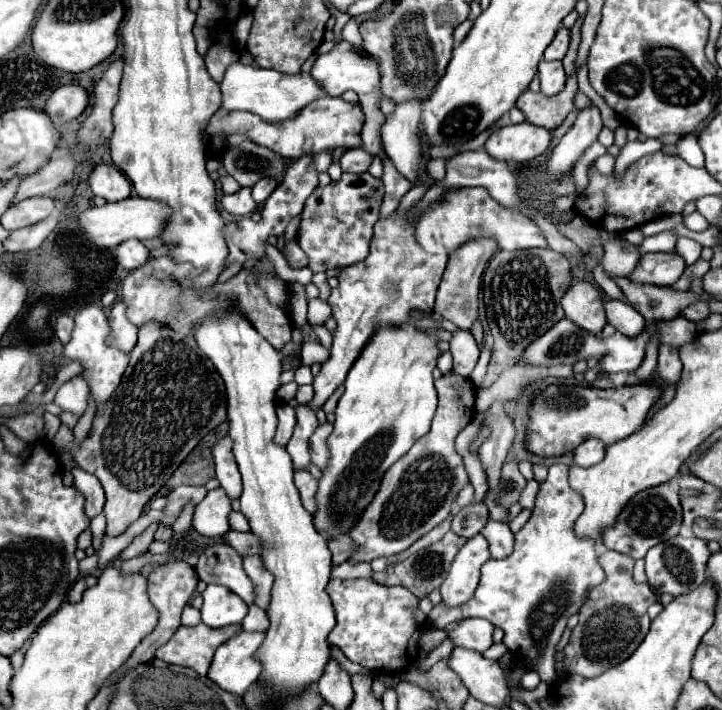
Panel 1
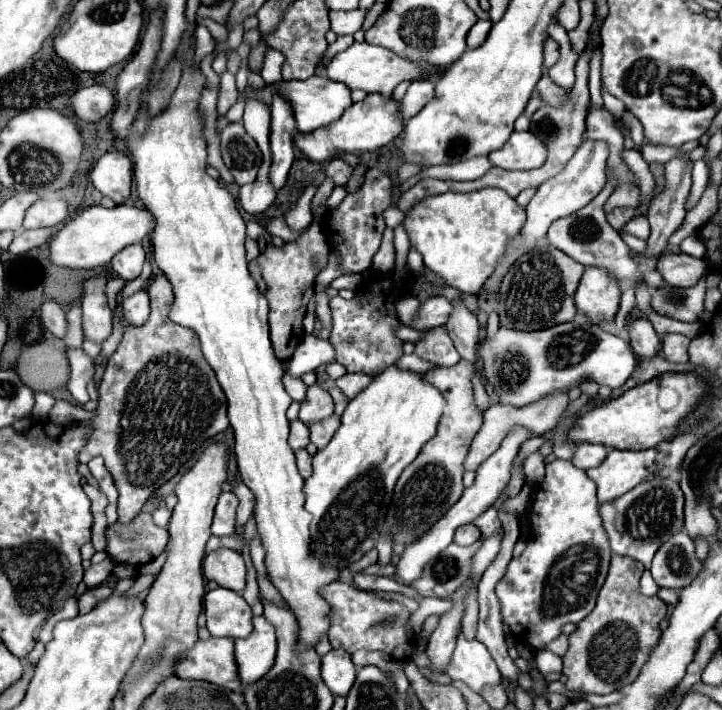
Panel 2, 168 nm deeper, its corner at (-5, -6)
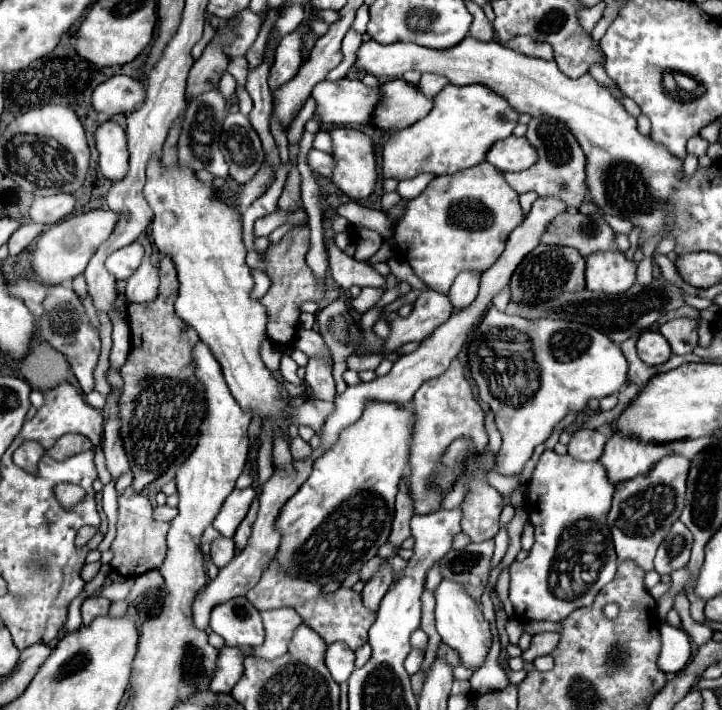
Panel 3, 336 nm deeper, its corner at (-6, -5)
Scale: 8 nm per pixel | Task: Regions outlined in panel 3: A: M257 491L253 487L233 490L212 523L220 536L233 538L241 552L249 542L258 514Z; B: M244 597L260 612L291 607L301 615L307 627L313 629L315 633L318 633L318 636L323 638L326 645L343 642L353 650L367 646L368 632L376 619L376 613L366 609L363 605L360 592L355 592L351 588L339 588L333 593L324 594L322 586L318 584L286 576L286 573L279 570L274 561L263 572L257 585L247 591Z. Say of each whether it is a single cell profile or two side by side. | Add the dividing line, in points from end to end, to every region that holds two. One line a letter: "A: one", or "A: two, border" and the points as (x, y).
A: two, border (257, 500), (248, 507), (246, 514), (231, 537)
B: one

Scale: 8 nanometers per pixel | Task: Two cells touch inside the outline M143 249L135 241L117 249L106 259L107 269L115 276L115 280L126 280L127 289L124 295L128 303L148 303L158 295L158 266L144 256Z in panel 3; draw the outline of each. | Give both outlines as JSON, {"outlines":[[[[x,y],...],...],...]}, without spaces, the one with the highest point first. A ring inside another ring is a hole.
{"outlines":[[[[135,241],[122,249],[117,249],[107,257],[106,266],[115,280],[129,279],[134,270],[144,261],[144,248]]],[[[145,257],[126,282],[127,289],[124,295],[128,303],[148,303],[158,295],[160,285],[158,266],[153,264],[150,258]]]]}

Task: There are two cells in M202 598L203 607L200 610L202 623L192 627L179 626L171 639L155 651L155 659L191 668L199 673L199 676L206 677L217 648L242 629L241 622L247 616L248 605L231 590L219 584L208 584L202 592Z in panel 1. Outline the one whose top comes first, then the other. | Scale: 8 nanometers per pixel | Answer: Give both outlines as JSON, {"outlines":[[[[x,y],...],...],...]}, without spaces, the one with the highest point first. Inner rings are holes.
{"outlines":[[[[208,584],[202,592],[201,621],[209,627],[222,628],[241,625],[248,605],[231,590],[219,584]]],[[[205,623],[179,626],[171,639],[155,651],[155,659],[191,668],[199,676],[206,677],[217,648],[240,629],[241,625],[213,628]]]]}

